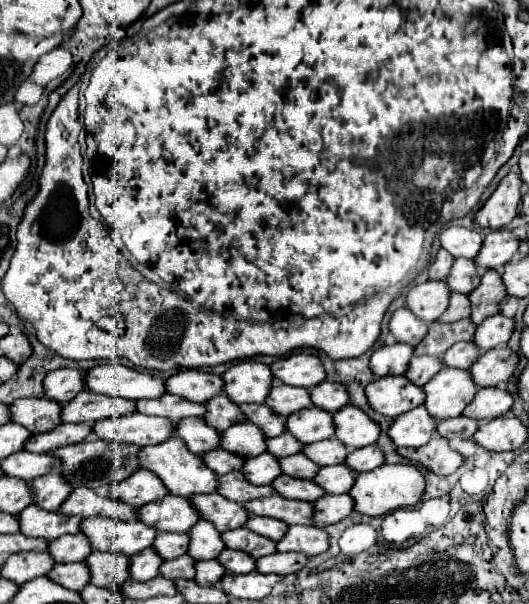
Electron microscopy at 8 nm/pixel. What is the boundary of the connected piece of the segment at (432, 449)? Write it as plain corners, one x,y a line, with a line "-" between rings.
434,437
430,443
416,449
398,449
398,455
426,467
436,475
452,475
464,463
464,457
458,451
450,449
448,441
442,437

